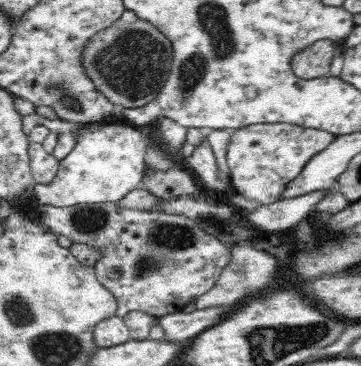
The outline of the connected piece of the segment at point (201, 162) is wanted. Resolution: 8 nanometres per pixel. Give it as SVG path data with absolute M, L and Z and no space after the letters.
M207 141L203 146L197 148L192 156L185 158L185 164L187 168L192 168L194 174L200 178L200 182L210 191L226 192L226 189L232 185L228 178L219 176L215 154Z

